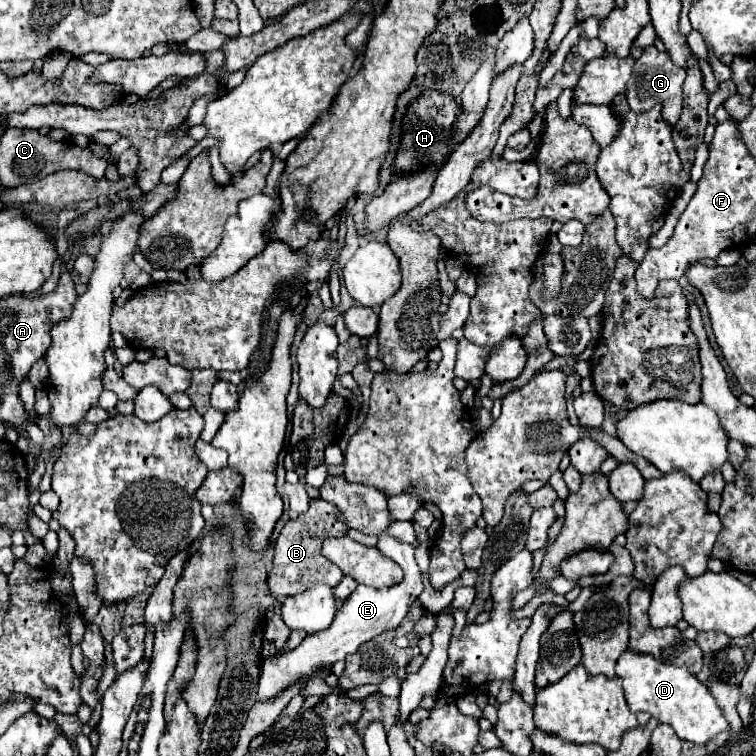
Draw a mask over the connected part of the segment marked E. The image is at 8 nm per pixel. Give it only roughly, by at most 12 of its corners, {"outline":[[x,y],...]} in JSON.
{"outline":[[379,536],[401,584],[357,588],[333,624],[261,664],[259,700],[401,624],[423,592],[415,548]]}

